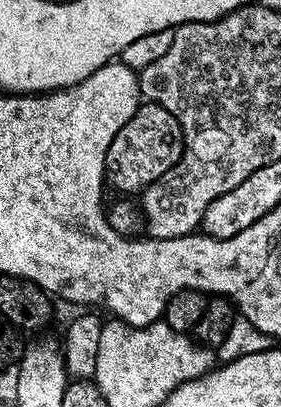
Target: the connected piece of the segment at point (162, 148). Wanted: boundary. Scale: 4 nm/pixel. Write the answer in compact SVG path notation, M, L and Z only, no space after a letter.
M150 102L140 103L138 110L117 130L117 138L107 151L105 158L105 180L119 194L139 194L157 182L183 156L183 131L177 118L165 106Z

